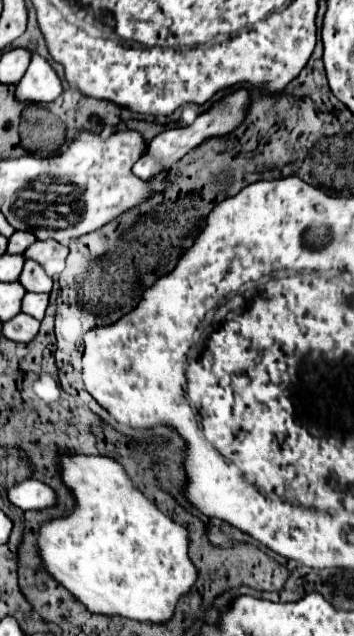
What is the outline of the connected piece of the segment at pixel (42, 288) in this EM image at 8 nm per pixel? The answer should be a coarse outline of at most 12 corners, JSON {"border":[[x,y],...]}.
{"border":[[26,259],[18,277],[30,293],[50,293],[52,279]]}

